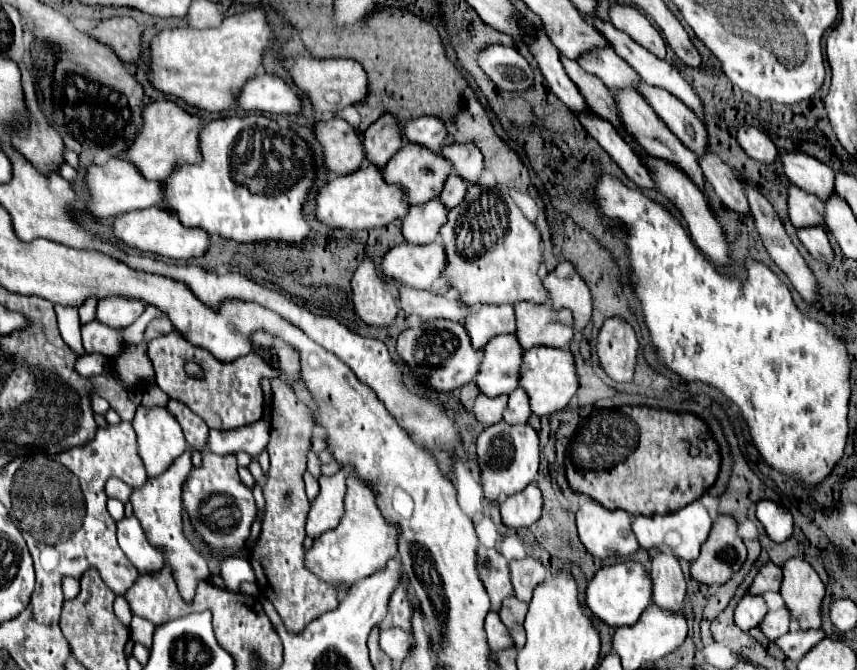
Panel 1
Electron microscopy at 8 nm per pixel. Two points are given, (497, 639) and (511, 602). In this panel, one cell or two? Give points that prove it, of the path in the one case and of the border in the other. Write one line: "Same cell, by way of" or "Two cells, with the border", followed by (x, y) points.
Two cells, with the border (498, 612), (499, 617), (503, 622), (503, 625), (507, 627), (509, 635), (513, 640), (514, 648)

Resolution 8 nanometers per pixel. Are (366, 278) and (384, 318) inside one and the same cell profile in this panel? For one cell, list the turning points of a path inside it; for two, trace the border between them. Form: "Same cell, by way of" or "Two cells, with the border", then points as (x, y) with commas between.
Same cell, by way of (377, 300)

